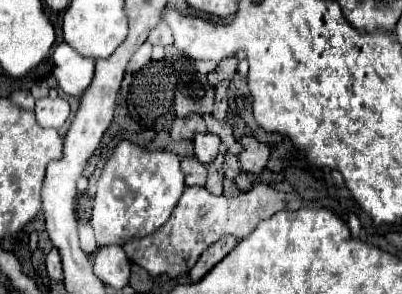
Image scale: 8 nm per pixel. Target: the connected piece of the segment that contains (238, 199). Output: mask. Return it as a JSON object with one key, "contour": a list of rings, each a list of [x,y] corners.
{"contour":[[[255,184],[251,190],[241,192],[239,196],[215,196],[203,186],[191,186],[183,190],[171,218],[149,238],[133,240],[123,246],[127,258],[143,266],[151,276],[169,274],[171,278],[185,274],[197,262],[199,254],[207,250],[209,244],[217,242],[223,236],[235,236],[237,240],[245,238],[253,228],[273,216],[279,210],[299,210],[303,200],[297,192],[281,192],[269,184]]]}

